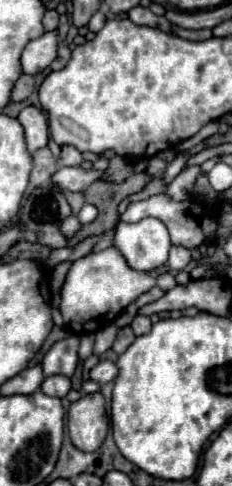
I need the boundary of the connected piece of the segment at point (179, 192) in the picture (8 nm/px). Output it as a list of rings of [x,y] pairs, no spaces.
[[[191,166],[191,168],[181,170],[181,174],[169,184],[165,194],[169,194],[175,200],[189,198],[191,190],[193,190],[193,184],[195,184],[195,178],[199,176],[199,172],[201,172],[201,166]]]

